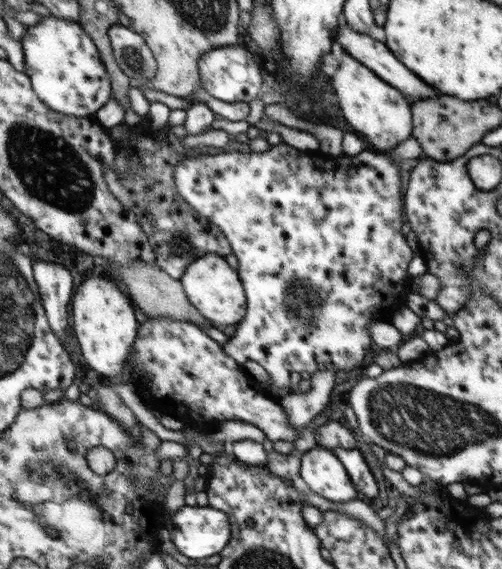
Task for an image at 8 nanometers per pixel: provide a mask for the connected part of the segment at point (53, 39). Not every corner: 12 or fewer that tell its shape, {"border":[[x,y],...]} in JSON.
{"border":[[78,22],[25,26],[24,73],[49,109],[94,119],[113,90]]}

